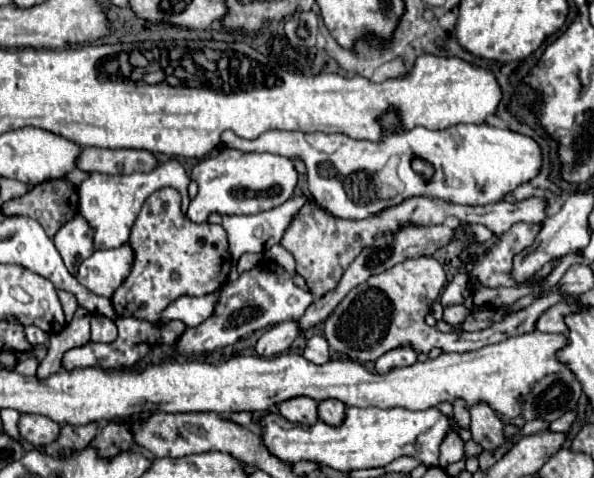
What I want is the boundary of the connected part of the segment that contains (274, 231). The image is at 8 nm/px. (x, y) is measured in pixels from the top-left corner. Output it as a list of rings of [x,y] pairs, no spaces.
[[[295,195],[289,201],[285,201],[283,205],[275,207],[275,209],[269,209],[269,211],[263,211],[263,213],[257,213],[257,215],[239,215],[239,217],[237,215],[233,215],[233,217],[215,215],[215,217],[209,217],[207,221],[209,223],[217,223],[217,225],[221,225],[227,231],[229,253],[237,261],[243,253],[263,253],[263,251],[271,249],[273,245],[277,245],[281,241],[283,233],[287,231],[289,223],[293,221],[293,217],[297,215],[297,211],[305,205],[305,201],[307,199],[303,195]]]

